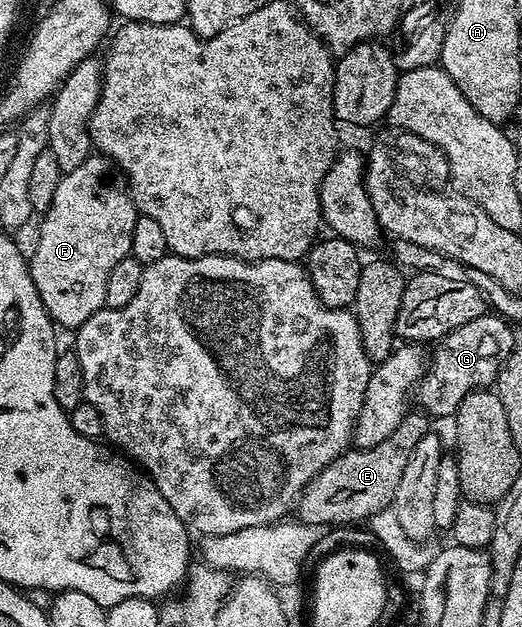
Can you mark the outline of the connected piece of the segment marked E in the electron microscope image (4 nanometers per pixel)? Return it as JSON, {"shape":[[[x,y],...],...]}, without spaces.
{"shape":[[[408,412],[401,420],[397,432],[393,432],[393,436],[389,436],[389,440],[381,440],[381,444],[377,444],[372,450],[351,448],[335,458],[316,478],[312,478],[311,483],[304,489],[297,502],[298,517],[311,525],[329,528],[329,526],[343,526],[346,522],[366,523],[375,514],[388,509],[394,503],[397,483],[400,482],[401,476],[405,472],[405,464],[409,464],[409,456],[413,456],[413,448],[417,448],[421,436],[429,433],[428,415],[423,412],[418,413]]]}

